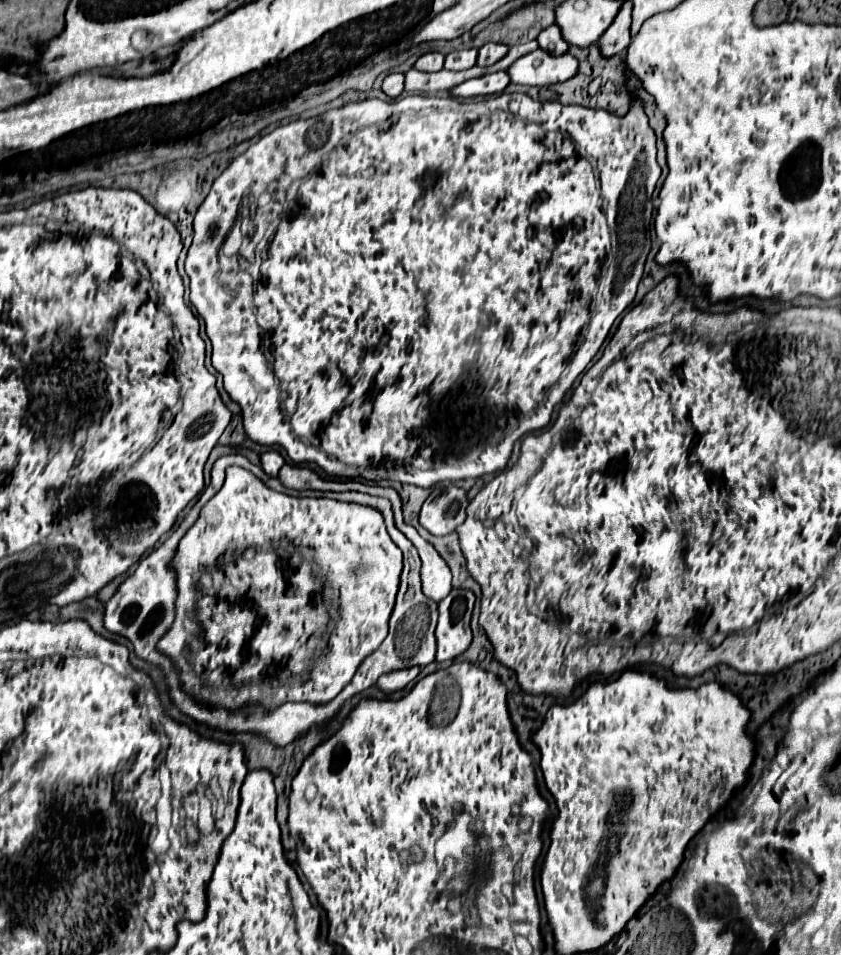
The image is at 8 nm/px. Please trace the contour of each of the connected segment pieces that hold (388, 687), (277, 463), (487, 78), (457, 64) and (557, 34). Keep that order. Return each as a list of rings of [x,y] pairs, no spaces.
[[[421,667],[397,669],[397,671],[391,671],[391,673],[383,673],[383,677],[379,677],[377,685],[379,685],[385,693],[399,691],[399,689],[403,689],[407,683],[411,683],[411,681],[419,675],[419,671],[421,671]]]
[[[265,451],[265,453],[261,453],[261,467],[263,467],[263,471],[267,473],[267,475],[271,475],[271,477],[277,477],[279,475],[279,469],[285,465],[285,459],[281,457],[281,453],[279,451]]]
[[[505,71],[475,77],[469,81],[463,81],[451,89],[453,97],[477,97],[477,95],[495,95],[501,93],[509,85],[509,75]]]
[[[463,49],[463,51],[451,51],[445,57],[445,69],[451,71],[461,71],[467,67],[473,67],[477,59],[477,49]]]
[[[551,25],[551,27],[543,29],[543,31],[539,33],[539,37],[537,37],[537,43],[539,43],[539,47],[541,47],[543,51],[547,51],[547,53],[551,53],[551,55],[563,55],[563,53],[567,53],[567,49],[569,49],[569,45],[567,45],[567,41],[561,37],[561,29],[559,29],[557,25]]]

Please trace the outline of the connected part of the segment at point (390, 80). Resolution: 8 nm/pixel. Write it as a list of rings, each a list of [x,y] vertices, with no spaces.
[[[389,73],[383,81],[383,91],[393,99],[399,97],[403,91],[403,79],[405,79],[403,73]]]

